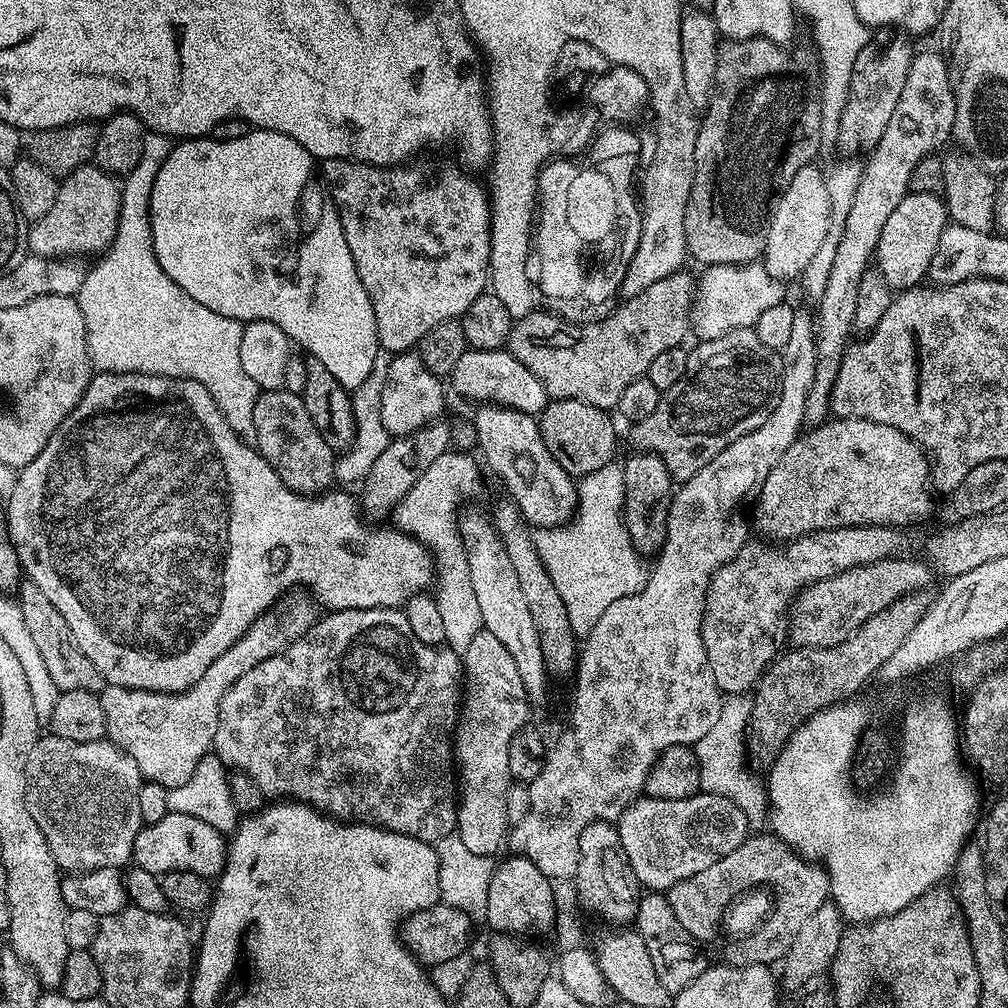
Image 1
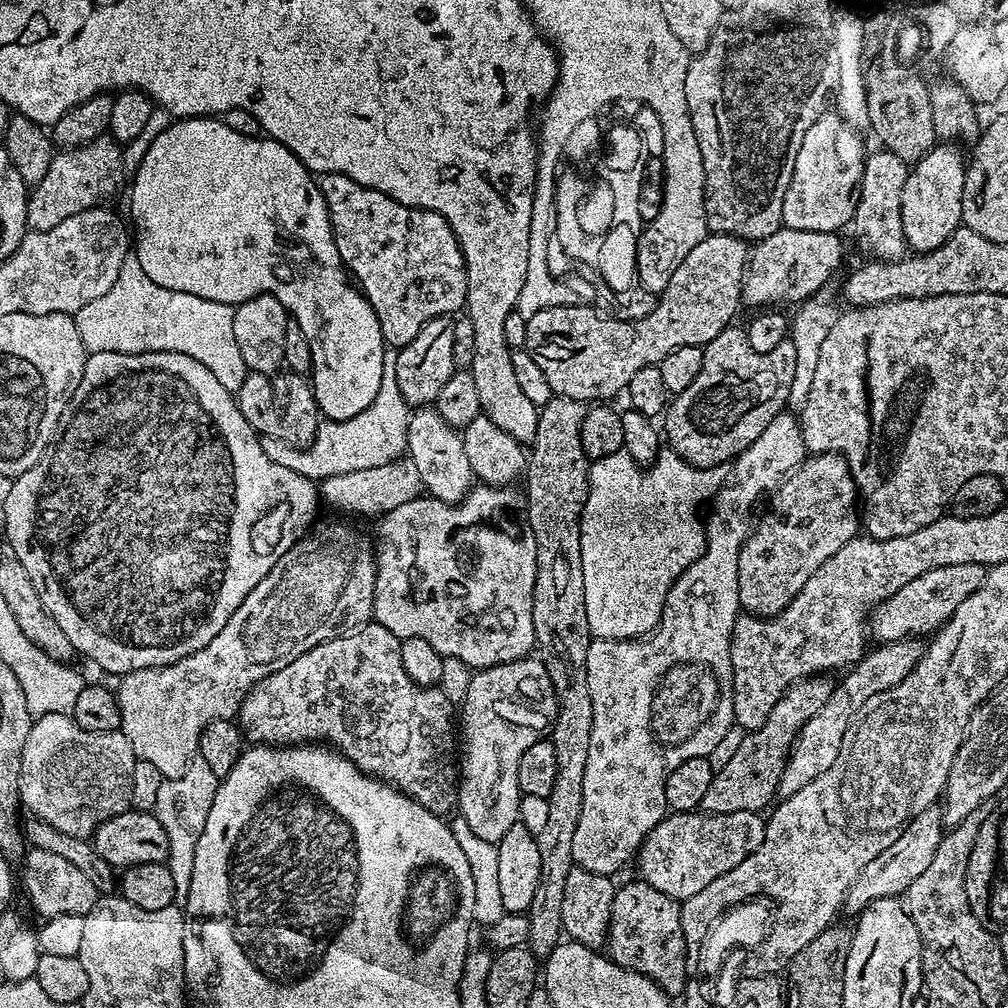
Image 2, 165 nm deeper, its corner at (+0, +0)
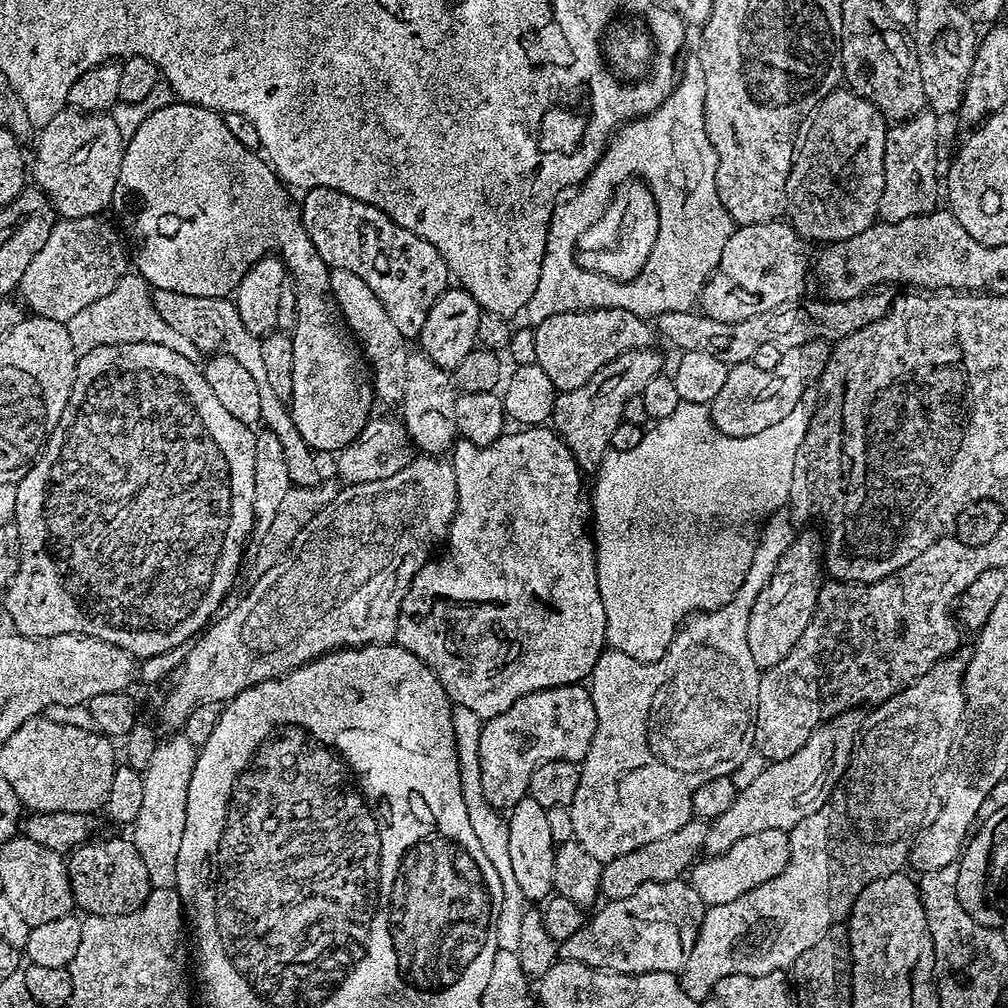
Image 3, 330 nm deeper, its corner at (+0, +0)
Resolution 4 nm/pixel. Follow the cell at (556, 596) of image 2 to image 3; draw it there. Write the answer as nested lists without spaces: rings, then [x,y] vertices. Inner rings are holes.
[[[655,347],[630,350],[614,358],[606,366],[602,366],[602,370],[598,370],[589,380],[582,382],[582,386],[557,395],[550,424],[562,443],[568,447],[570,454],[576,459],[576,465],[581,473],[594,474],[599,470],[600,464],[604,461],[604,455],[610,450],[614,430],[618,430],[618,426],[622,423],[626,402],[630,402],[630,398],[635,396],[640,397],[642,390],[646,390],[650,378],[659,376],[665,371],[664,360],[656,351]]]

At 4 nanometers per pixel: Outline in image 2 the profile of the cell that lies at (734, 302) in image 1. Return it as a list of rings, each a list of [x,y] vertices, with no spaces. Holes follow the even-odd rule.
[[[782,226],[770,234],[770,238],[759,241],[748,258],[748,271],[742,286],[743,303],[758,308],[754,310],[764,310],[769,306],[780,306],[783,300],[796,306],[817,295],[844,260],[840,238],[835,232],[802,232]]]

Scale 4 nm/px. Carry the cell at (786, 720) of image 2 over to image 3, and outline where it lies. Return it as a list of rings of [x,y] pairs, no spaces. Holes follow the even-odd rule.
[[[697,818],[690,819],[678,831],[658,838],[657,841],[648,842],[644,846],[638,846],[628,854],[612,859],[610,863],[601,867],[601,895],[607,901],[617,901],[630,897],[638,886],[645,885],[646,882],[666,882],[679,879],[703,851],[708,825],[707,821]]]

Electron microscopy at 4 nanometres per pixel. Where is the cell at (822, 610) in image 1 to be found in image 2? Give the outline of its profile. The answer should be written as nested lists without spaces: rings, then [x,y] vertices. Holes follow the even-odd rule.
[[[962,562],[962,566],[938,566],[918,574],[914,582],[906,582],[898,594],[892,594],[884,603],[872,609],[870,617],[870,636],[873,641],[893,644],[896,640],[924,638],[944,627],[945,622],[982,586],[986,568],[983,564]]]

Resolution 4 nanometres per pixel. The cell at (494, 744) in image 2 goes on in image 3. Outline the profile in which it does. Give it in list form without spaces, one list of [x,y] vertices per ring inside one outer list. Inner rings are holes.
[[[583,683],[531,692],[518,698],[510,710],[483,721],[478,758],[486,802],[497,810],[517,804],[528,791],[530,774],[542,760],[565,760],[579,765],[586,758],[586,750],[590,750],[595,729],[592,694]]]

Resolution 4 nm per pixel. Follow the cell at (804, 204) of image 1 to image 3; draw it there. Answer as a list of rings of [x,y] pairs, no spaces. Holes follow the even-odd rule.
[[[837,90],[829,94],[805,118],[796,138],[796,152],[792,155],[788,191],[787,219],[792,229],[805,241],[843,242],[862,234],[871,224],[877,223],[880,199],[884,189],[884,155],[886,134],[890,124],[883,114],[866,98],[851,90]]]

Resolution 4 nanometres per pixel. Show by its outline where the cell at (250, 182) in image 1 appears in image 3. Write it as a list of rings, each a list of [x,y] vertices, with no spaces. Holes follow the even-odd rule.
[[[177,102],[170,106],[162,106],[162,110],[154,110],[142,126],[133,136],[127,137],[122,158],[122,170],[118,170],[118,186],[114,186],[114,198],[112,199],[111,211],[120,215],[119,227],[125,237],[132,236],[132,244],[136,247],[134,252],[134,268],[141,278],[148,281],[153,289],[162,291],[177,291],[178,294],[196,296],[219,296],[231,297],[236,287],[240,285],[240,279],[257,264],[263,256],[277,252],[283,260],[285,269],[290,273],[290,283],[296,289],[296,329],[291,332],[292,345],[294,346],[294,390],[290,401],[290,413],[293,424],[298,434],[307,442],[312,450],[317,453],[339,453],[341,448],[352,444],[360,437],[360,431],[368,425],[372,404],[374,405],[374,393],[372,391],[372,378],[370,369],[362,355],[362,349],[356,343],[347,324],[344,323],[344,315],[338,310],[335,298],[330,290],[330,269],[326,262],[322,262],[322,254],[314,250],[314,242],[310,242],[310,234],[306,234],[304,223],[300,220],[299,207],[290,197],[289,189],[283,180],[276,175],[272,165],[259,151],[242,146],[230,130],[226,130],[226,122],[219,112],[211,112],[209,108],[203,108],[197,104],[185,104]]]

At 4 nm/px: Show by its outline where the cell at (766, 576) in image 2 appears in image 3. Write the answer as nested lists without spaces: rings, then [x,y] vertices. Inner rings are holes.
[[[804,532],[801,536],[799,533],[782,554],[770,582],[760,591],[750,610],[746,626],[746,646],[750,646],[750,658],[754,658],[757,669],[772,668],[778,662],[782,662],[782,658],[786,658],[786,654],[790,654],[790,650],[796,645],[798,638],[802,638],[818,602],[818,594],[822,587],[820,572],[822,576],[821,537],[819,540],[812,532]]]

